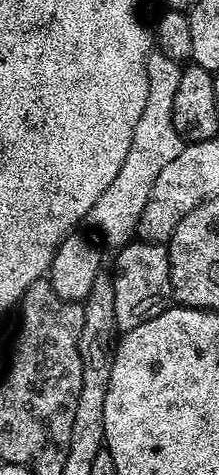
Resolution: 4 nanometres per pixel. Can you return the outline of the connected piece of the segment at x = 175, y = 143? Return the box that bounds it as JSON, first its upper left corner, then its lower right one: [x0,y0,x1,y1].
[87,50,183,250]

